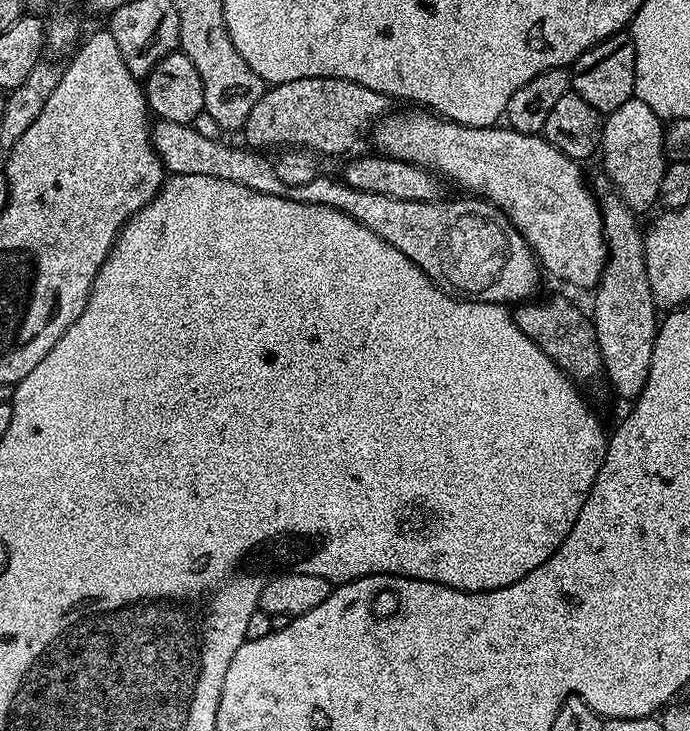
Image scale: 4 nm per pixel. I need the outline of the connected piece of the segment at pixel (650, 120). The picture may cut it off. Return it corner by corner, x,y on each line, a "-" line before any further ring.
635,96
618,106
604,120
600,156
612,185
621,200
637,214
643,214
658,202
659,186
668,165
664,155
665,125
653,108

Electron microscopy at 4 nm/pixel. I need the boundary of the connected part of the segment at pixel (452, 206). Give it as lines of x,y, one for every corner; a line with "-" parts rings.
326,174
316,175
305,185
292,186
292,192
288,192
286,198
290,198
290,202
322,204
327,208
337,208
338,211
353,216
358,223
374,230
378,238
402,250
402,254
406,254
406,258
410,258
414,266
418,266
434,283
457,297
480,300
483,304
516,306
521,302
531,301
537,295
536,287
540,284
542,269
532,254
531,246
522,238
520,231
509,222
507,216
483,198
464,198
468,200
437,198
422,202
402,202
398,198
386,198
386,194
354,190
343,182
332,184
331,178

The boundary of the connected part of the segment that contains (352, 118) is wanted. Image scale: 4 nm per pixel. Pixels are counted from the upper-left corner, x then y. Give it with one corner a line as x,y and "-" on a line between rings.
315,76
314,78
298,78
294,82
273,84
264,91
262,98
258,98
254,110
250,110
250,118
246,118
242,129
245,140
243,143
252,150
268,150
266,148
284,150
291,146
293,149
309,149
325,157
326,155
336,156
339,152
351,153
353,151
351,148
359,142
360,135
364,131
365,135
376,121
389,111
388,104
390,104
389,97
383,96
380,92
338,78

